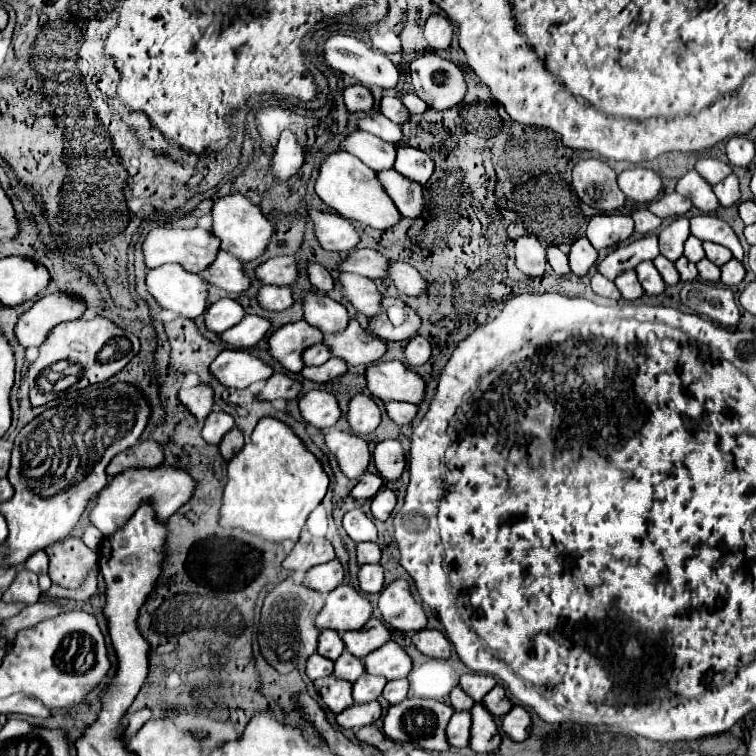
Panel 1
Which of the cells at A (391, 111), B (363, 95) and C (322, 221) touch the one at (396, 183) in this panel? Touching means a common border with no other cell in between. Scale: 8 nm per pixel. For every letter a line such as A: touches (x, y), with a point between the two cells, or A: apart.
A: apart
B: apart
C: apart

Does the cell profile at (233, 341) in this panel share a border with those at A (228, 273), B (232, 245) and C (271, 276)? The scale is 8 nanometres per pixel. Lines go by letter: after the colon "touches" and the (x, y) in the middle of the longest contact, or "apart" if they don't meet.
A: apart
B: apart
C: apart

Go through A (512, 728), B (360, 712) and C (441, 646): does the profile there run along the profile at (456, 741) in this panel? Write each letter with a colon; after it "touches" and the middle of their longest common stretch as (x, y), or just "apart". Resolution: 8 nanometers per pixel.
A: apart
B: apart
C: apart

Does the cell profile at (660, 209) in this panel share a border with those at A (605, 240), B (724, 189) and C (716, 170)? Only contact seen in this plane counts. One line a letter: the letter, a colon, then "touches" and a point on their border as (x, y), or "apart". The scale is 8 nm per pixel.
A: apart
B: apart
C: apart

